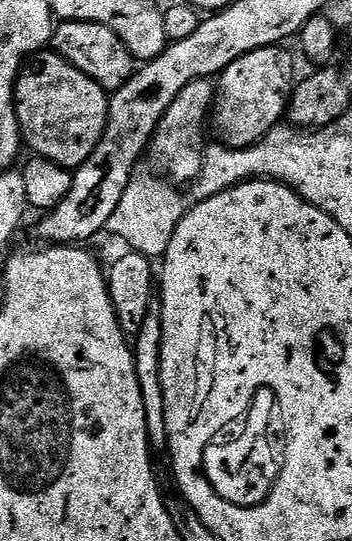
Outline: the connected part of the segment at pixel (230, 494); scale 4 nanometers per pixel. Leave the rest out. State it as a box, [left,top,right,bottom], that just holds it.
[205,389,278,507]

